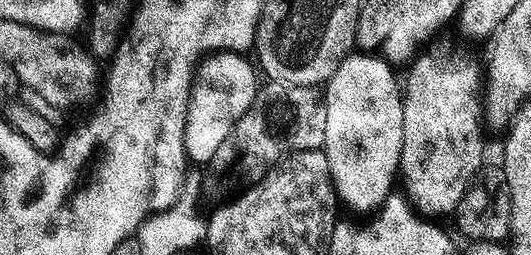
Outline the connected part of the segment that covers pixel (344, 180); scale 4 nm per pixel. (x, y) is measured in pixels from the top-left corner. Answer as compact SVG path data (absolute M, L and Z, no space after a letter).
M351 53L332 73L324 85L324 102L328 122L322 150L328 157L328 169L334 190L343 204L369 212L377 208L391 192L394 178L399 178L400 149L404 145L404 105L400 79L394 76L395 68L385 58L374 53Z

